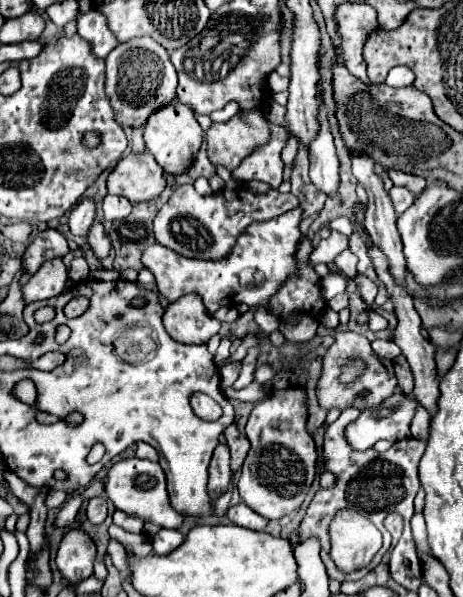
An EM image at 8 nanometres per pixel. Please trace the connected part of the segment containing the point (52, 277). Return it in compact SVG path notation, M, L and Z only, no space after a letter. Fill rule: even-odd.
M57 257L51 261L45 261L41 269L21 287L23 301L33 303L33 301L43 301L49 297L61 295L61 291L67 285L67 267L65 263Z

